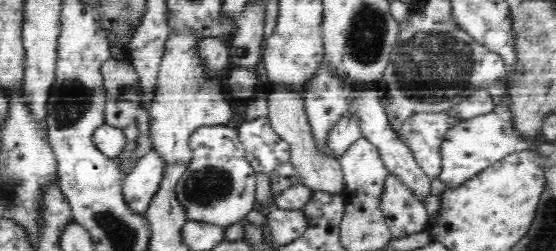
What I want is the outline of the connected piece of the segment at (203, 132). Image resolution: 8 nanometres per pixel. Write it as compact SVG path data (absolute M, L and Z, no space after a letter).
M235 124L197 128L189 138L189 144L192 145L193 159L177 184L177 199L184 204L188 220L211 222L224 227L244 220L257 200L257 179Z

